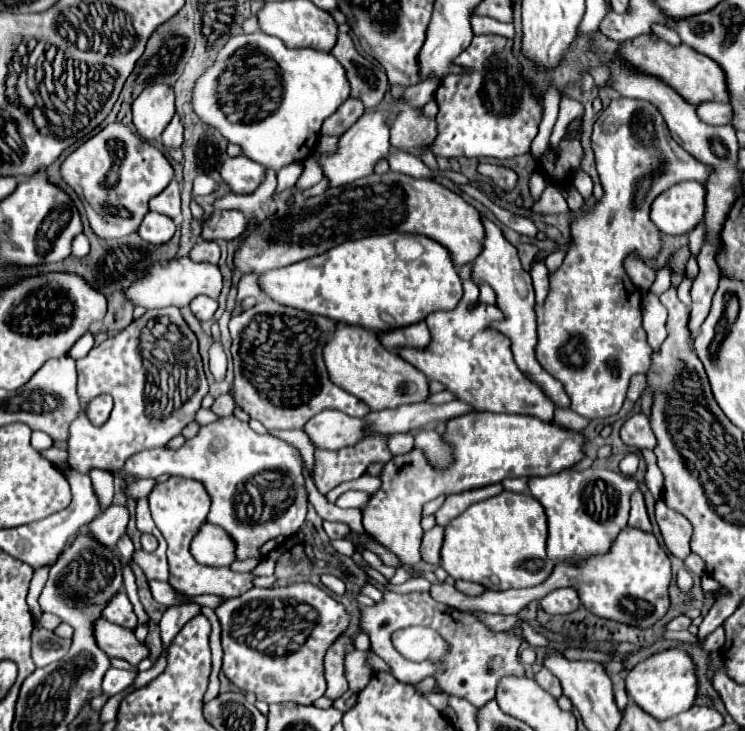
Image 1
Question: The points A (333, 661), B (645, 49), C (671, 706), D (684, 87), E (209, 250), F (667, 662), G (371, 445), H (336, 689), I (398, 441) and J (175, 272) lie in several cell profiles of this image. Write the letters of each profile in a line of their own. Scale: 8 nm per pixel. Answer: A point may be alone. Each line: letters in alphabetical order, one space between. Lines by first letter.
A H
B D
C F
E
G
I
J

